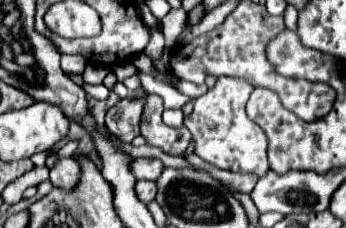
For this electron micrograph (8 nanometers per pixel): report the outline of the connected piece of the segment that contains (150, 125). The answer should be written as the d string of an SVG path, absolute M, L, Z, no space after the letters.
M149 95L141 119L141 135L145 137L147 145L159 147L171 155L181 155L189 147L191 133L187 127L179 127L179 129L167 127L161 121L161 113L163 113L161 99L157 95Z

